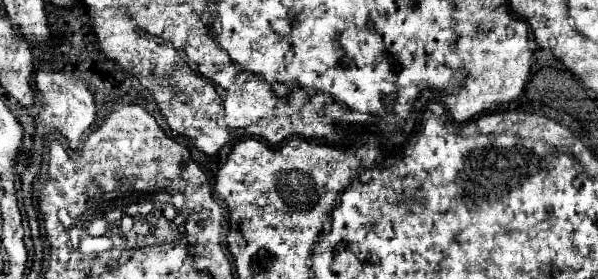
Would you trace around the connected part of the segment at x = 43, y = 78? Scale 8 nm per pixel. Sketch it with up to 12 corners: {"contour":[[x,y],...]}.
{"contour":[[63,71],[35,75],[41,137],[53,131],[79,149],[95,123],[85,83]]}

